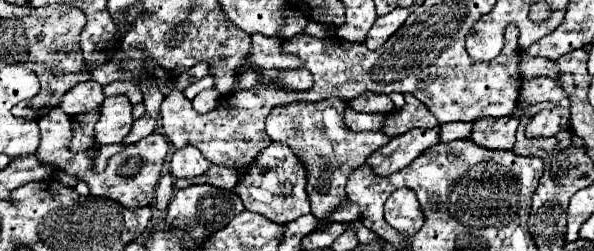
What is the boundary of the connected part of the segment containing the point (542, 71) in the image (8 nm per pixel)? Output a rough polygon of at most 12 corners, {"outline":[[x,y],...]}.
{"outline":[[520,54],[520,74],[558,78],[556,64],[548,58]]}

